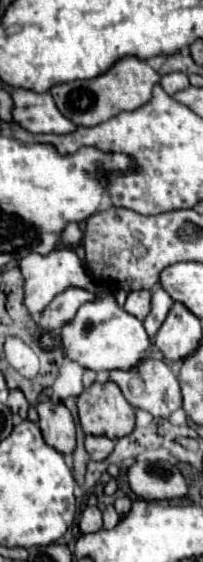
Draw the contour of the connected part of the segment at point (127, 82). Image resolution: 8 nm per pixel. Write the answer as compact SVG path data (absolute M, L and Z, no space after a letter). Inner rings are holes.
M124 57L118 65L112 67L112 71L100 77L88 81L62 83L52 87L50 93L56 101L56 107L66 119L82 127L94 127L122 111L134 111L144 103L148 103L148 99L152 99L152 87L156 83L160 83L160 73L154 71L146 61L136 57Z

